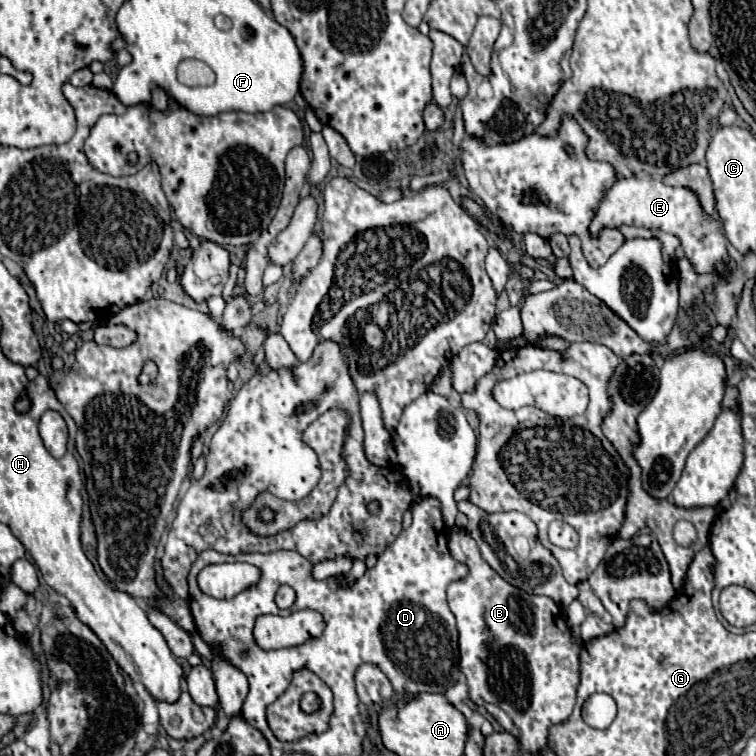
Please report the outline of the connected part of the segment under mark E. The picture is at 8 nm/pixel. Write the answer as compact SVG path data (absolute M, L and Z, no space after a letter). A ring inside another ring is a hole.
M650 175L620 179L610 189L606 189L598 213L590 225L590 233L596 235L602 227L618 227L622 223L644 229L660 229L676 235L686 249L686 257L698 273L714 271L718 263L728 261L726 241L720 233L720 223L716 219L708 219L702 213L698 197L690 189L668 187L660 179L652 179Z

